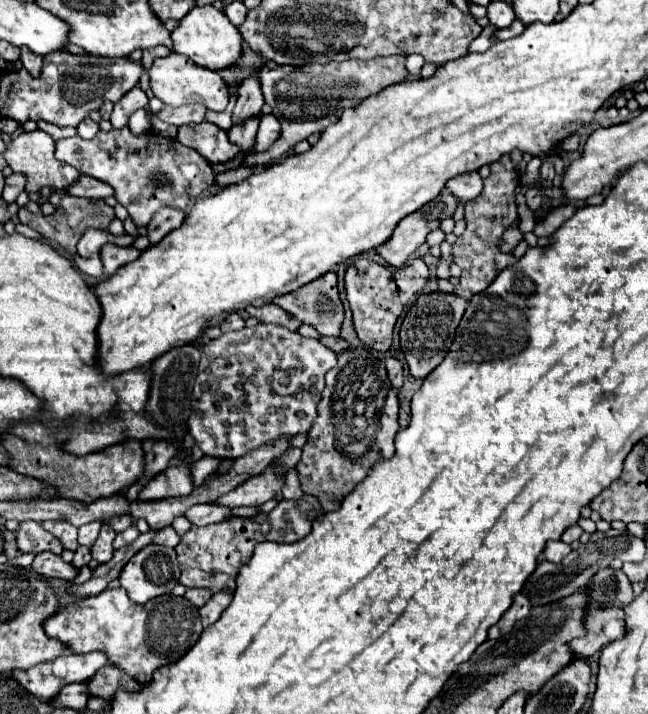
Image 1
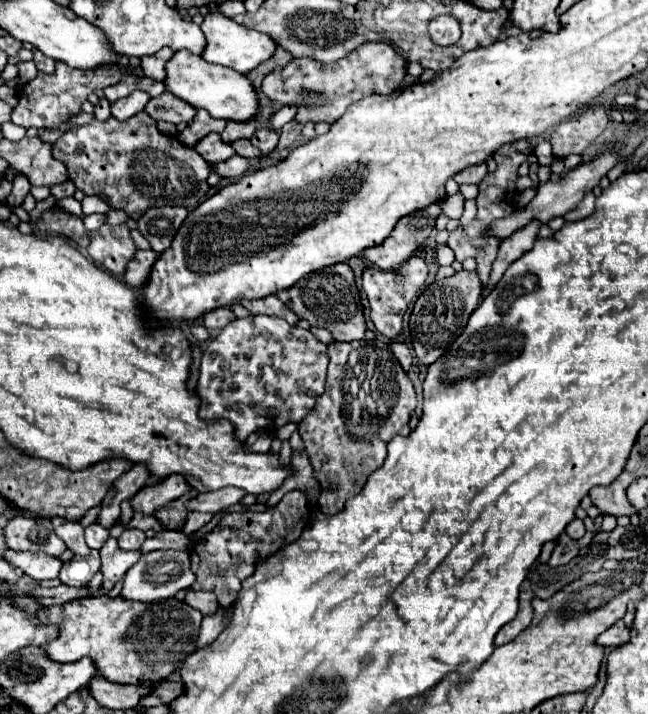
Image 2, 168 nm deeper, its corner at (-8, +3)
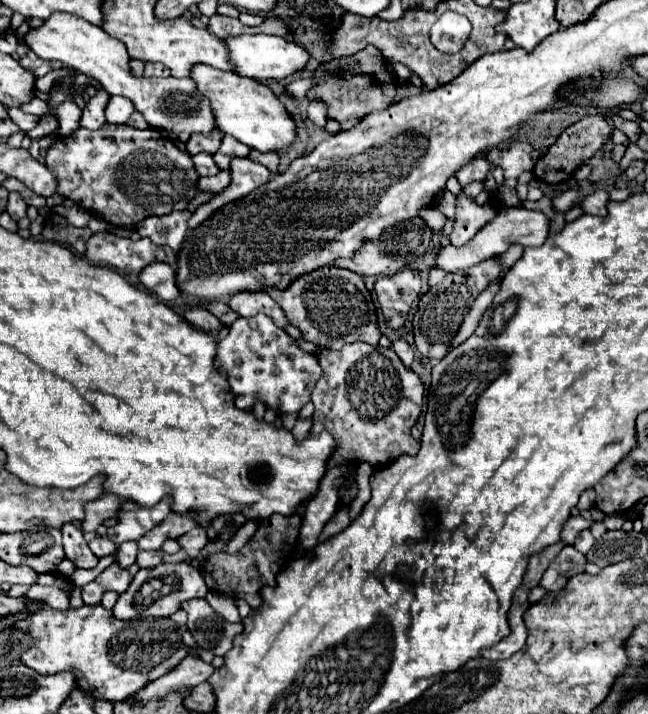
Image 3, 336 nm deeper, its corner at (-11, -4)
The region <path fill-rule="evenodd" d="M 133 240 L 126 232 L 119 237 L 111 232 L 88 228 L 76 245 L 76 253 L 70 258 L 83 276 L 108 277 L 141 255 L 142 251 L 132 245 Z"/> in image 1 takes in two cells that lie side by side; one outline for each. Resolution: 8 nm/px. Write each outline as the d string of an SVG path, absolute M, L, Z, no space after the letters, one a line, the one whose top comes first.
M88 228L76 245L76 253L70 258L83 276L90 275L93 278L102 278L104 267L101 262L100 251L103 245L115 243L115 245L129 246L132 245L133 240L126 232L125 235L119 237L111 235L111 232L101 232L100 229Z
M105 243L100 251L104 276L111 276L123 265L136 261L141 252L139 249L135 249L133 245L120 246L115 245L115 243Z

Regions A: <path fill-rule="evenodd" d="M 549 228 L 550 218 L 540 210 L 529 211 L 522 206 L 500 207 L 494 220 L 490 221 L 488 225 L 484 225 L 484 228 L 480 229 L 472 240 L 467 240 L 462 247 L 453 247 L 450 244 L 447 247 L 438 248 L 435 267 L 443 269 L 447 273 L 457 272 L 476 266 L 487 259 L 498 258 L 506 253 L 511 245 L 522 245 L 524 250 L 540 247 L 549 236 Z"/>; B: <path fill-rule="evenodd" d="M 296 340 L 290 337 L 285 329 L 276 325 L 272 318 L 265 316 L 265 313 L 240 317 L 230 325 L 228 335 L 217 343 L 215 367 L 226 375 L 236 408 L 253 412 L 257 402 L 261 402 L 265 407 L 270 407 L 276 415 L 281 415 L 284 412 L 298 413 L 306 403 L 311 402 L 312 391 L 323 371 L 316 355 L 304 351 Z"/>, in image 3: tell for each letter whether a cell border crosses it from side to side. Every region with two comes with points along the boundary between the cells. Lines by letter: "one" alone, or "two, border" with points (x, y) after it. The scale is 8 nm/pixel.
A: one
B: one

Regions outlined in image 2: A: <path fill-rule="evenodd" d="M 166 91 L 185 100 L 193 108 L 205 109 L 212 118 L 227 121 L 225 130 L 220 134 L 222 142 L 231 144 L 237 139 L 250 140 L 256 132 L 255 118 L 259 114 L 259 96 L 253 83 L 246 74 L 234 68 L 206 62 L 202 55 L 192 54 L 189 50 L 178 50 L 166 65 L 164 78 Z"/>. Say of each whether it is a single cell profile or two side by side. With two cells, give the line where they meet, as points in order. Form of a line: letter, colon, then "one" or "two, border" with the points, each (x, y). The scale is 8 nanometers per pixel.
A: two, border (254, 119), (252, 118), (245, 122), (227, 121)

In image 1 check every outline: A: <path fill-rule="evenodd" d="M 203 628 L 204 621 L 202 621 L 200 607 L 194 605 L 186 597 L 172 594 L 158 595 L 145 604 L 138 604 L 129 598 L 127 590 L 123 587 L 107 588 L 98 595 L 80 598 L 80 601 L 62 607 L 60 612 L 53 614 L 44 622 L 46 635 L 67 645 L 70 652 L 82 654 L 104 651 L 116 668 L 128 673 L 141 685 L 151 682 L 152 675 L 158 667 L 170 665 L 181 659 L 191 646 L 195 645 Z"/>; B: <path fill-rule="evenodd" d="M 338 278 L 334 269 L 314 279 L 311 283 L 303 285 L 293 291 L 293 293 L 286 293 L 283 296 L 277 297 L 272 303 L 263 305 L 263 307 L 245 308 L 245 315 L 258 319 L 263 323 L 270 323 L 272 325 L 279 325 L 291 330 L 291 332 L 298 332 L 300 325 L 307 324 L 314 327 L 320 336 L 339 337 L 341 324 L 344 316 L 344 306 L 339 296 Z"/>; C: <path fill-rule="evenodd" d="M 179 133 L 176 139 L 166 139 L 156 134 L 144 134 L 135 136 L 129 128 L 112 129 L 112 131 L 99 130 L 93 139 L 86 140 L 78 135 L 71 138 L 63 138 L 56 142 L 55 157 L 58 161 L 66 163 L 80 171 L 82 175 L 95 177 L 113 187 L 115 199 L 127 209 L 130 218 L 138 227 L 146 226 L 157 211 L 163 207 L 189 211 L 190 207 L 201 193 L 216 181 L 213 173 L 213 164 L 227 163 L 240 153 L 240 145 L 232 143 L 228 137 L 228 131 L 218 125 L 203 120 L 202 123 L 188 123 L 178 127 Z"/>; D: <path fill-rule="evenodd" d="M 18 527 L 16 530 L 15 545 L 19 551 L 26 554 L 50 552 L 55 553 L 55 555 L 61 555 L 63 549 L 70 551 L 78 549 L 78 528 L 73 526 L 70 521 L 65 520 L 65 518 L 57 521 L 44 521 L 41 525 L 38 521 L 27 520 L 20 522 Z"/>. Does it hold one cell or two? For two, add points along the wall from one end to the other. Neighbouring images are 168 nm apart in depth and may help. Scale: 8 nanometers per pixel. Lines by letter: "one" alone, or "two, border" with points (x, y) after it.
A: one
B: two, border (272, 303), (274, 302), (302, 323)
C: two, border (176, 140), (190, 148), (196, 149), (211, 164)
D: two, border (40, 525), (51, 533), (64, 548)

